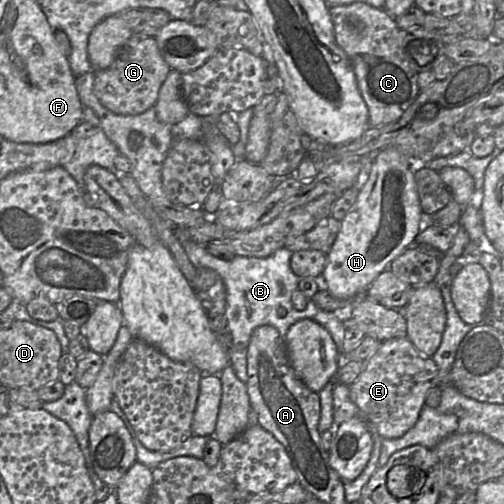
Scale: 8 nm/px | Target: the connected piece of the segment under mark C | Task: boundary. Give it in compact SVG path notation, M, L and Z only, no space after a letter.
M364 1L331 6L329 12L334 25L336 43L347 54L355 72L358 88L367 105L369 127L379 127L398 121L414 103L420 89L417 84L417 72L411 67L402 52L399 27L394 18L384 9L372 7Z

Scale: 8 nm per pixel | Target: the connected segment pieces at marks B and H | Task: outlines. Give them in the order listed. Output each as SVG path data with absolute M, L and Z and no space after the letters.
M192 240L181 241L183 249L196 267L215 270L222 278L226 288L226 319L232 341L227 356L236 376L247 381L247 347L254 330L262 325L271 325L284 339L289 328L299 320L309 319L323 326L332 336L338 350L342 352L345 337L344 318L340 313L324 311L310 299L302 311L297 311L291 303L292 293L298 290L301 278L294 274L290 267L292 251L278 249L265 258L236 256L232 260L223 260L211 255L205 245Z
M395 148L380 150L373 158L367 178L326 254L322 277L332 296L349 299L362 295L391 262L412 246L420 231L422 209L412 163Z

